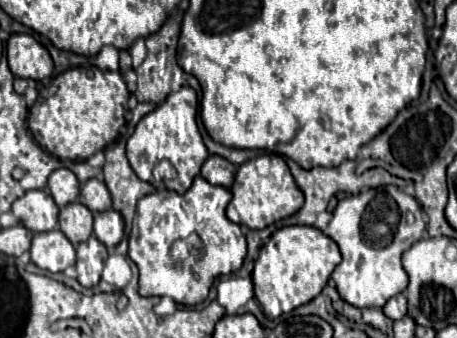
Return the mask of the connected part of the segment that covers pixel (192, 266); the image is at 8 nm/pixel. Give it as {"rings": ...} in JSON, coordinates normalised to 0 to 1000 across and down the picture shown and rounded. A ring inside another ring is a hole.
{"rings":[[[429,524],[420,553],[403,577],[389,577],[389,571],[363,559],[363,565],[319,577],[302,595],[298,678],[289,678],[289,689],[284,689],[280,760],[302,784],[302,802],[306,802],[306,873],[315,873],[315,879],[337,879],[337,873],[359,879],[359,873],[368,873],[394,902],[433,902],[455,879],[455,861],[460,861],[473,820],[516,808],[530,790],[530,772],[538,760],[538,701],[534,701],[530,672],[508,660],[495,642],[495,607],[503,601],[503,589],[508,589],[508,571],[499,559],[490,559],[481,547],[460,547],[451,530]],[[420,689],[433,689],[438,707],[446,713],[446,725],[451,725],[446,754],[425,749],[394,790],[372,790],[368,784],[368,749],[372,749],[376,719],[407,707]]]}

